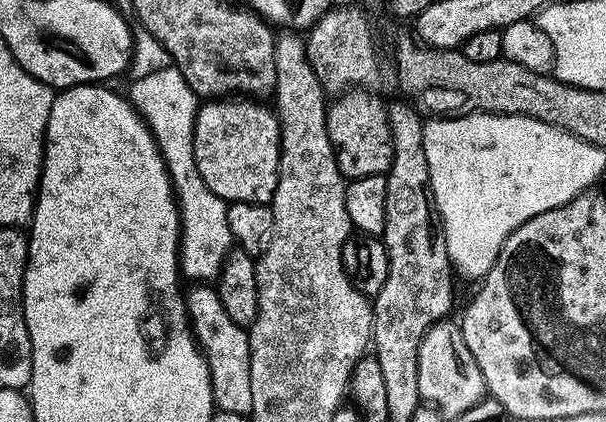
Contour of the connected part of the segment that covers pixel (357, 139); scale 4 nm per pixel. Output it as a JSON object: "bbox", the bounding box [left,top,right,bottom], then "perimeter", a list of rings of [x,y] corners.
{"bbox":[327,88,393,180],"perimeter":[[[354,88],[336,95],[327,106],[327,132],[337,153],[337,167],[342,178],[352,180],[363,176],[375,176],[376,174],[388,174],[393,159],[393,141],[391,140],[391,128],[389,127],[389,112],[386,103],[381,103],[376,93],[364,88]]]}

